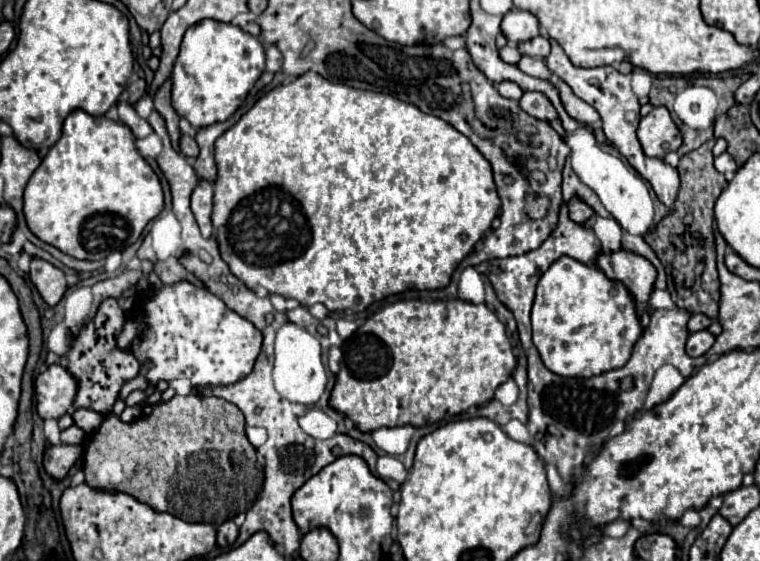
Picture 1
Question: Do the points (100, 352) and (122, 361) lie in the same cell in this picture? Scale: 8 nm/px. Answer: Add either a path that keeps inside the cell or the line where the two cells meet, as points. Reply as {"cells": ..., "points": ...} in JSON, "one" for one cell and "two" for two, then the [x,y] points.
{"cells":"one","points":[[111,359]]}

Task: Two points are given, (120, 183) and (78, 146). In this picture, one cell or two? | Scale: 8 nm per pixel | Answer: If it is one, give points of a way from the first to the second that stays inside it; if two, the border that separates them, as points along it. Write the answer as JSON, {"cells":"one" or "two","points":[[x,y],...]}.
{"cells":"one","points":[[118,183],[105,162],[90,156]]}

